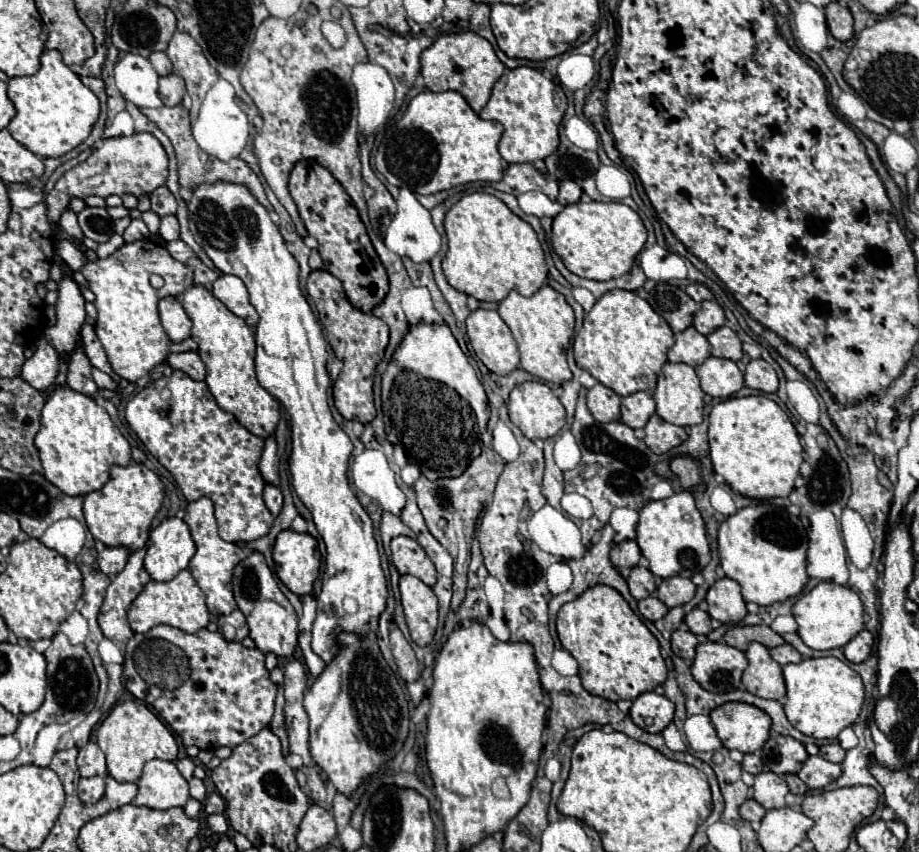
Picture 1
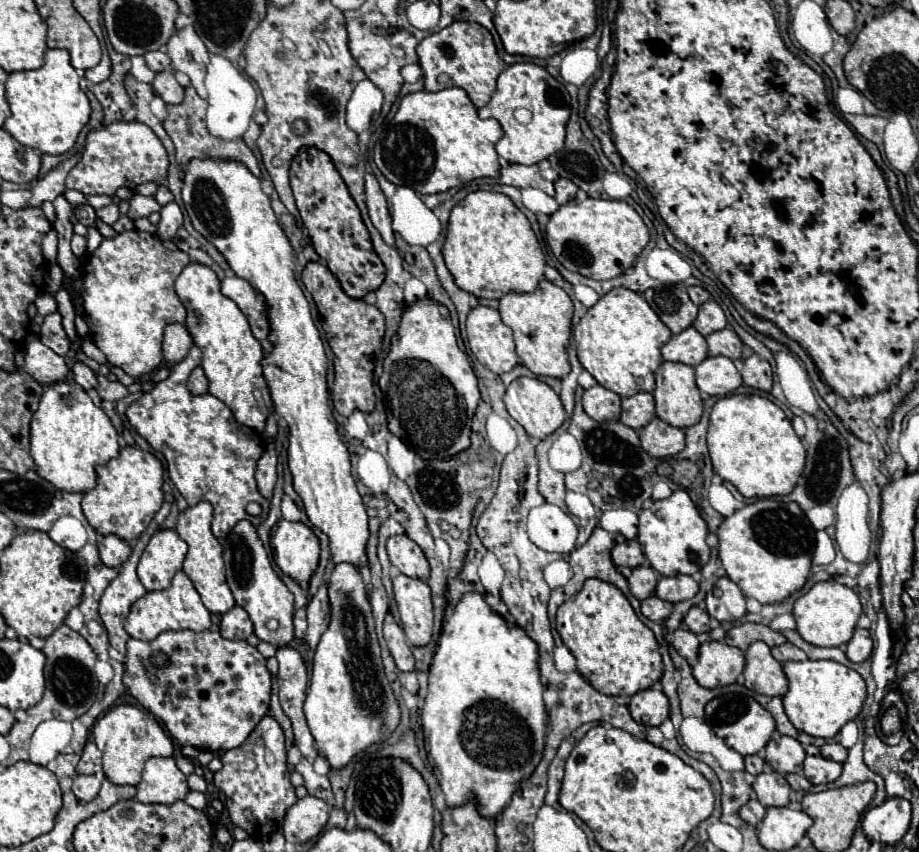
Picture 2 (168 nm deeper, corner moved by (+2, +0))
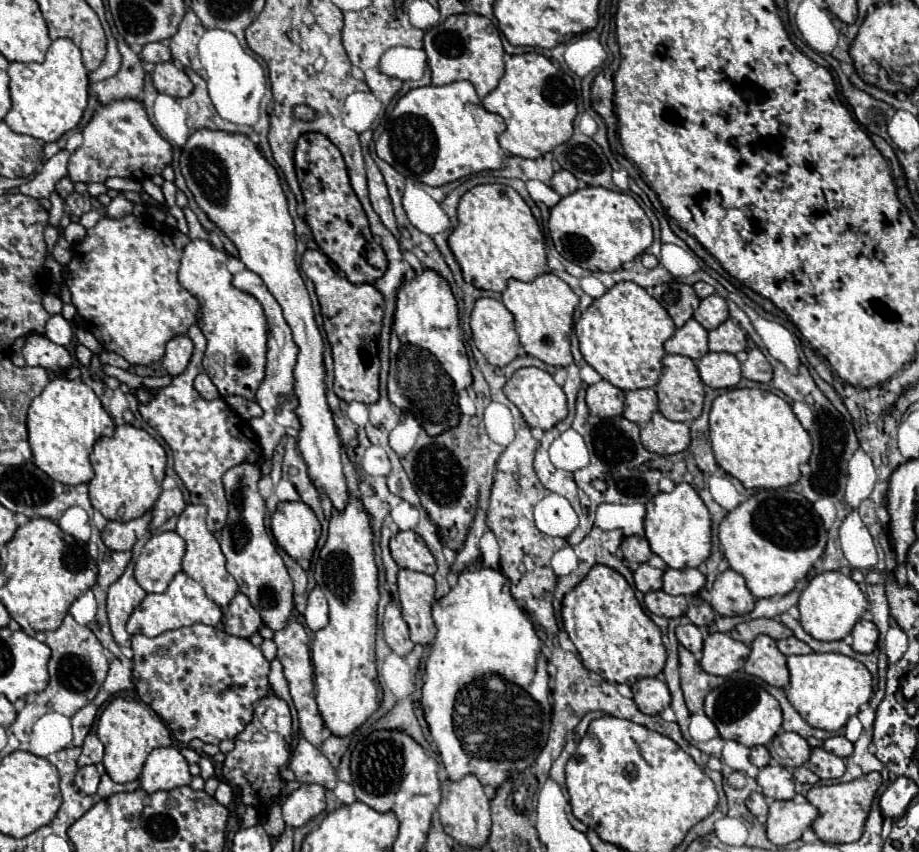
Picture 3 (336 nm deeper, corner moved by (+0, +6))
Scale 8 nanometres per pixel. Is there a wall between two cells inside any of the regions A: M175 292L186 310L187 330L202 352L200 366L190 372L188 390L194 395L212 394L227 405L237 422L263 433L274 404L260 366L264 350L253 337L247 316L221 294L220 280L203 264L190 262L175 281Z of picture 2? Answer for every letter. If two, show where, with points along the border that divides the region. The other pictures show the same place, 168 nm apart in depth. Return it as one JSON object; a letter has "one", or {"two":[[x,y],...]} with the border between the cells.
{"A":{"two":[[200,364],[207,380],[208,392]]}}

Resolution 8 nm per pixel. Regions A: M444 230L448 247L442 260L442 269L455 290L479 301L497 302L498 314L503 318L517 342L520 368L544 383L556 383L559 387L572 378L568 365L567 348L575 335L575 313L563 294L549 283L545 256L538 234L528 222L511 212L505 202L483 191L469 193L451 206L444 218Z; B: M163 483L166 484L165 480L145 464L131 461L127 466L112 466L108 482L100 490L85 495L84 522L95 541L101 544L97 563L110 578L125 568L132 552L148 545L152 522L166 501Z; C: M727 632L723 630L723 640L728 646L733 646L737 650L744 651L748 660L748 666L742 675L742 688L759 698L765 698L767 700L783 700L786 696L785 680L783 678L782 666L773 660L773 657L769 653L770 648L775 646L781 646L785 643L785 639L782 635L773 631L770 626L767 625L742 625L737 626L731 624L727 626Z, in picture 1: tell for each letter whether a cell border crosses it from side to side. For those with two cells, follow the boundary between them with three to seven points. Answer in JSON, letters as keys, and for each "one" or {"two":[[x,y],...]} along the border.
{"A":{"two":[[546,281],[537,291],[527,296],[513,289],[498,303]]},"B":{"two":[[101,546],[124,545],[131,552]]},"C":{"two":[[768,649],[760,642],[753,641],[745,651]]}}

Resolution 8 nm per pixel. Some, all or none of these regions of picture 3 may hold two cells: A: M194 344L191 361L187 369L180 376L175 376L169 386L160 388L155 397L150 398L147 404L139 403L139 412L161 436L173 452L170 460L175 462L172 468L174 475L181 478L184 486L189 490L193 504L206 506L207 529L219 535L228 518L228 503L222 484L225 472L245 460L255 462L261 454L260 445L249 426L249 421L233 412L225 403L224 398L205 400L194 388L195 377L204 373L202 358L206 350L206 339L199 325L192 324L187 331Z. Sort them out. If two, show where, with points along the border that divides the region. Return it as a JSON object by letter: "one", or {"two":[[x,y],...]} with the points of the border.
{"A":"one"}

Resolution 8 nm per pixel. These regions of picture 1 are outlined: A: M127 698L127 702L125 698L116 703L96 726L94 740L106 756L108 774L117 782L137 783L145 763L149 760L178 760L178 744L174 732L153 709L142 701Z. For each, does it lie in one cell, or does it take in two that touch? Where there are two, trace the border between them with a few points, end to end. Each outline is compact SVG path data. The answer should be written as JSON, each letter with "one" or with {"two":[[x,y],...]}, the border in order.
{"A":"one"}

